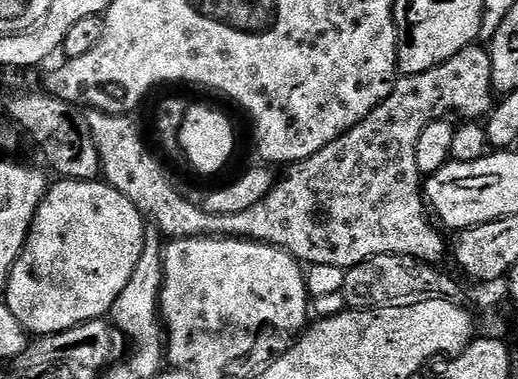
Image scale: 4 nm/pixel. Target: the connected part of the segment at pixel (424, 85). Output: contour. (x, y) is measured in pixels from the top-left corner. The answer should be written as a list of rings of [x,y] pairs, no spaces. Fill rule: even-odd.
[[[471,46],[460,50],[460,54],[456,54],[452,58],[448,58],[448,62],[444,62],[440,66],[436,66],[432,70],[428,70],[424,74],[416,74],[415,76],[402,76],[395,83],[394,89],[388,94],[388,98],[384,98],[384,102],[380,102],[380,106],[376,106],[376,110],[372,110],[372,114],[368,114],[368,118],[364,118],[352,130],[348,130],[342,136],[338,136],[328,146],[324,146],[324,150],[320,150],[316,154],[312,154],[306,160],[299,160],[296,164],[291,164],[285,169],[286,177],[279,179],[274,187],[270,189],[269,194],[264,198],[260,198],[260,202],[256,202],[256,206],[248,206],[248,210],[240,210],[240,214],[216,214],[215,212],[207,212],[201,203],[193,204],[188,197],[182,192],[177,192],[168,181],[162,177],[162,172],[158,169],[158,160],[150,153],[148,145],[142,141],[142,132],[133,124],[129,115],[110,116],[106,112],[91,111],[86,117],[88,126],[92,130],[92,138],[96,142],[96,150],[98,151],[98,163],[100,165],[101,175],[104,177],[105,183],[111,184],[116,190],[120,190],[120,194],[124,194],[124,198],[128,198],[135,204],[138,211],[151,225],[156,224],[159,228],[157,231],[163,237],[170,240],[183,240],[184,238],[192,238],[193,236],[239,236],[241,240],[258,240],[261,244],[271,244],[280,250],[284,250],[288,254],[295,256],[303,265],[319,264],[322,268],[339,268],[345,270],[356,266],[360,262],[370,260],[374,256],[383,256],[384,254],[400,254],[401,256],[411,256],[417,260],[423,260],[426,264],[437,265],[438,259],[442,255],[447,255],[448,240],[445,240],[443,229],[432,219],[431,213],[428,211],[428,205],[424,195],[424,177],[418,170],[418,159],[416,158],[416,150],[420,142],[420,134],[424,134],[424,130],[433,120],[441,120],[449,117],[449,112],[466,112],[465,119],[470,122],[478,122],[490,115],[496,104],[496,93],[494,91],[494,79],[492,78],[492,58],[489,51],[482,46]]]

